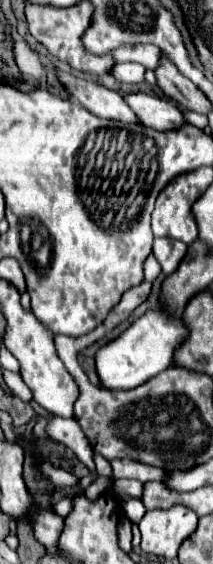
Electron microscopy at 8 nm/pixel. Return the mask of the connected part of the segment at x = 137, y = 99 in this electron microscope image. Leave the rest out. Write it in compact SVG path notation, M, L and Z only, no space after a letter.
M138 92L138 94L126 94L124 96L126 104L134 110L138 120L148 126L148 128L158 128L158 130L176 130L176 126L184 124L182 110L164 98Z

